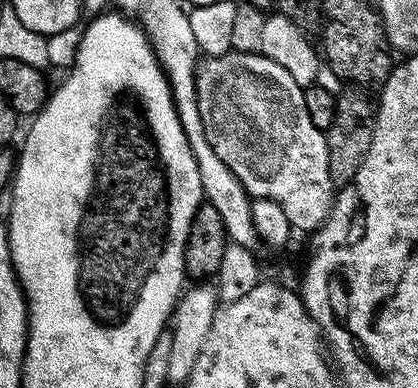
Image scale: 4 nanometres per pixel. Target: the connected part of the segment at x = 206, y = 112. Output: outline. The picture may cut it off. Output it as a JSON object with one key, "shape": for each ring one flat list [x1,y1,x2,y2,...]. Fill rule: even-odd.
{"shape":[[231,49,224,55,212,55,203,58,196,71,196,97,200,105,200,118,204,120,204,133,208,137,208,142,212,145,212,149,216,149,216,157,220,157,220,161,224,161,224,165,228,165,228,169,232,169,232,173,240,181,240,185,244,185,247,195,254,199,276,201,276,205,280,205,280,209,284,209,284,214,288,216,290,226,295,232,313,233,321,227,323,221,330,215,330,208,333,207,336,198,336,185,332,181,328,169,328,149,326,148,325,134,320,129,316,129,316,125,312,125,312,117,308,117,308,105,304,105,305,96,306,92,303,87,292,77,292,73,288,73,288,69,284,69,284,65,276,65,276,61,272,61,261,53]]}

